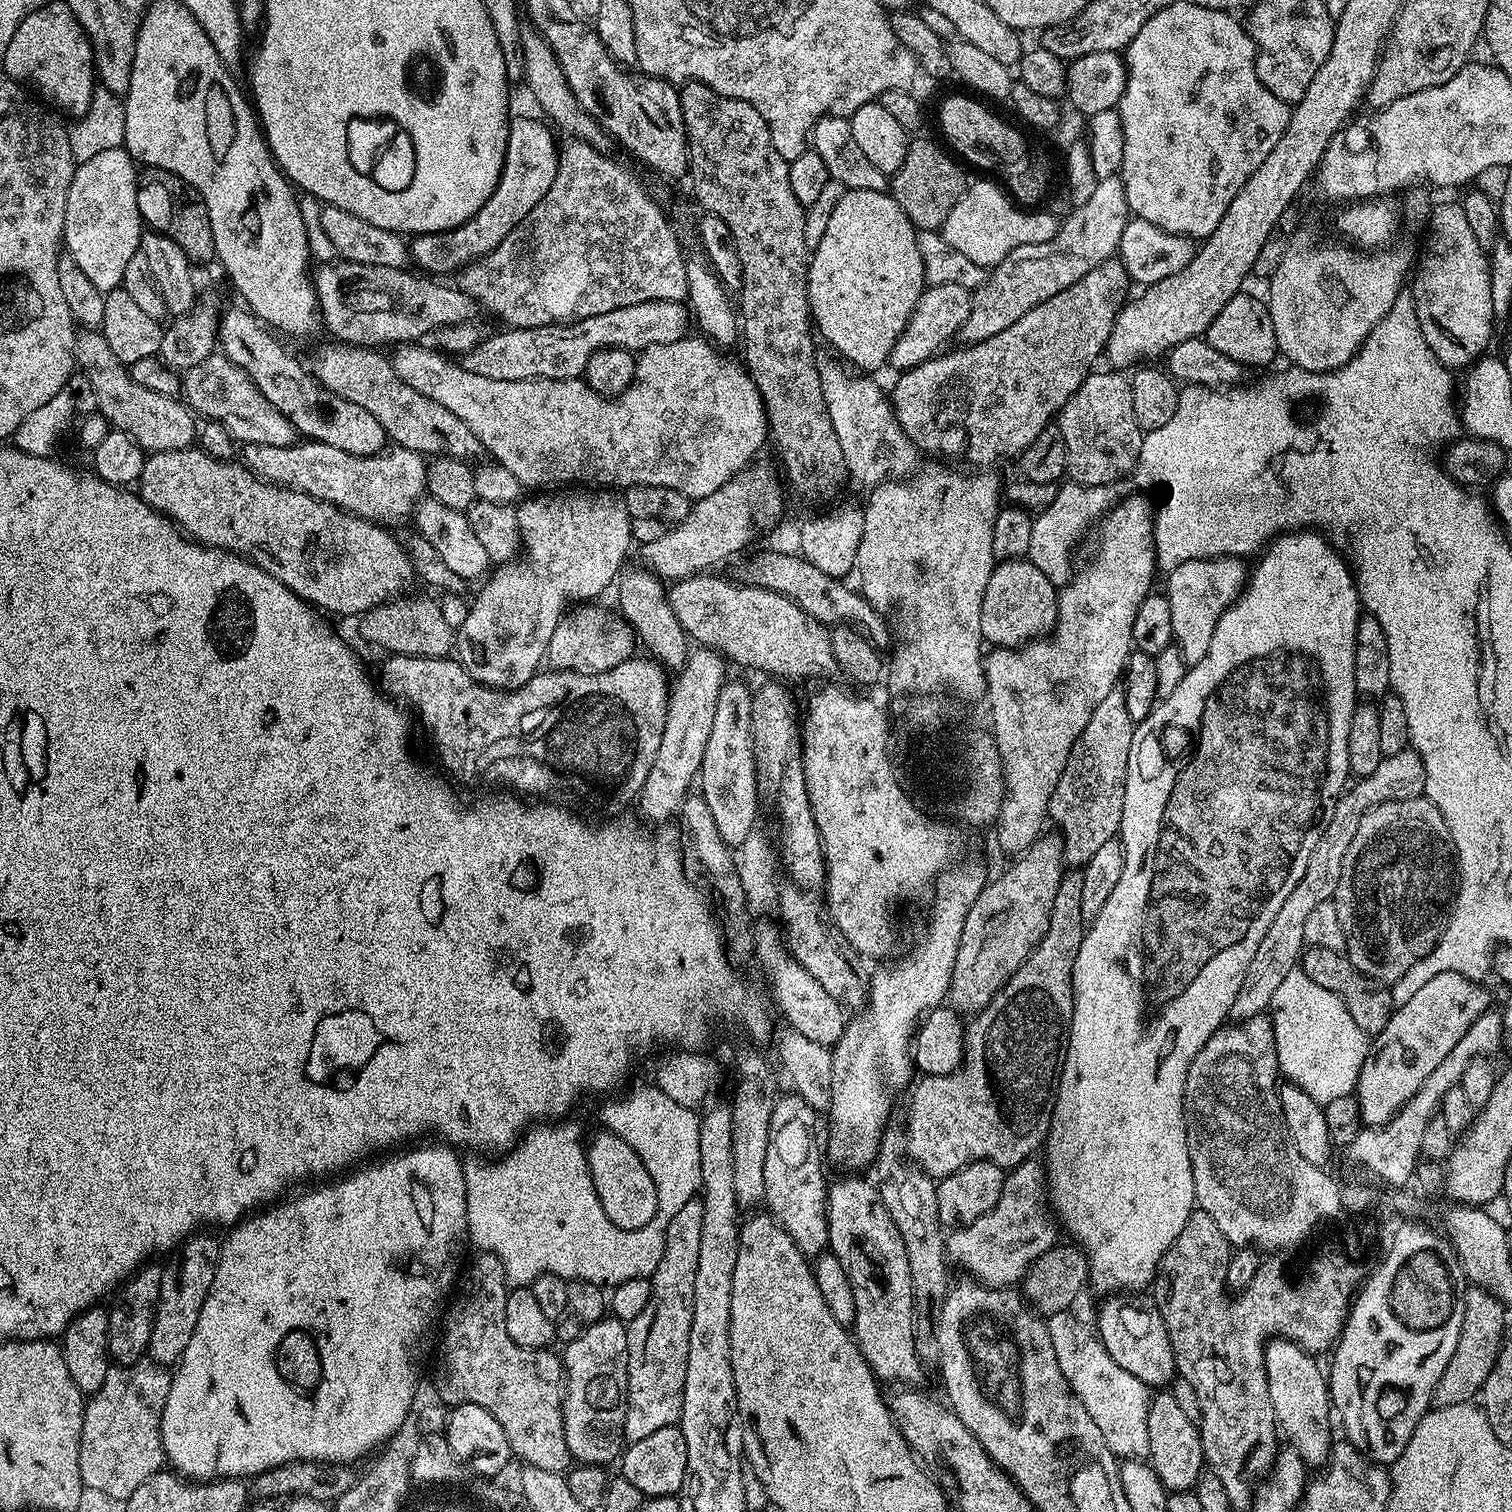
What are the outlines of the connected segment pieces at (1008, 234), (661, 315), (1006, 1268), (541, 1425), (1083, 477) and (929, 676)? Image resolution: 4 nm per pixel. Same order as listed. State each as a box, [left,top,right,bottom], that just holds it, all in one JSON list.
[[942,180,1058,270],[458,300,690,380],[947,1160,1058,1288],[436,1252,573,1473],[1058,370,1144,484],[854,462,1002,701]]

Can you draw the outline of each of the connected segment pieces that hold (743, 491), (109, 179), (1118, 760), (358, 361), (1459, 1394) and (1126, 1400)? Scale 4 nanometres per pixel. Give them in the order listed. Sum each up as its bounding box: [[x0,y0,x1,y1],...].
[[638,467,784,582],[63,146,142,294],[1048,690,1134,866],[310,342,482,461],[1432,1286,1505,1407],[1047,1311,1150,1458]]

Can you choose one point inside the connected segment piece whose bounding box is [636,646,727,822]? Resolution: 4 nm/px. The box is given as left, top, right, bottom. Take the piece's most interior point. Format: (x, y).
(692, 702)

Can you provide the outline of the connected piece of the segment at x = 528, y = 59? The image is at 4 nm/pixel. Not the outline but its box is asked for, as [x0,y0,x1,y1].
[520,30,610,150]

